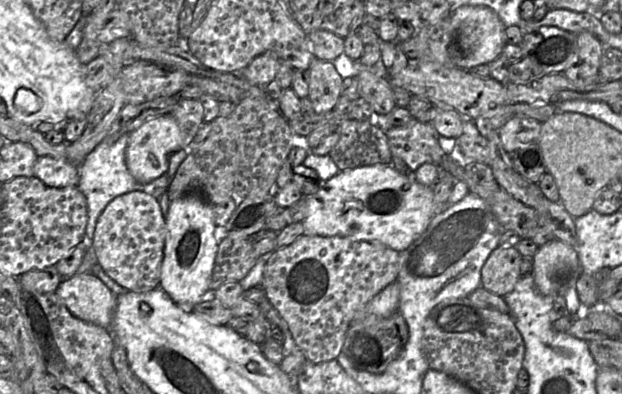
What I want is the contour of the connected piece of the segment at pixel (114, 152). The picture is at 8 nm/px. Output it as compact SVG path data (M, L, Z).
M125 133L121 135L111 144L101 141L79 165L80 178L77 186L86 198L88 215L84 239L80 245L86 248L92 246L92 239L98 217L112 199L132 191L142 191L158 199L167 191L170 178L166 172L148 183L138 182L129 173L125 164L125 152L129 141L129 134L130 133Z

